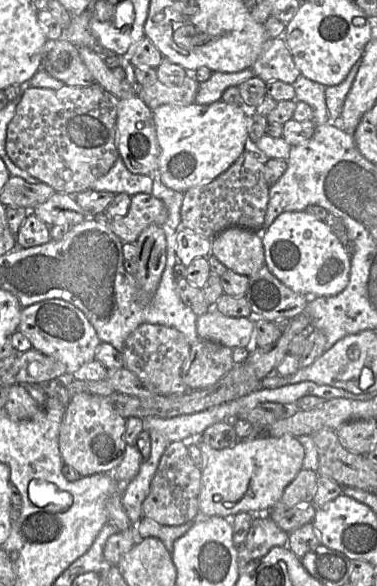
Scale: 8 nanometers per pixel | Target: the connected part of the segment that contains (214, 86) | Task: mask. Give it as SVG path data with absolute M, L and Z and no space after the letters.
M250 68L235 73L213 72L208 80L199 84L195 103L209 105L219 101L228 87L238 87L254 76Z

